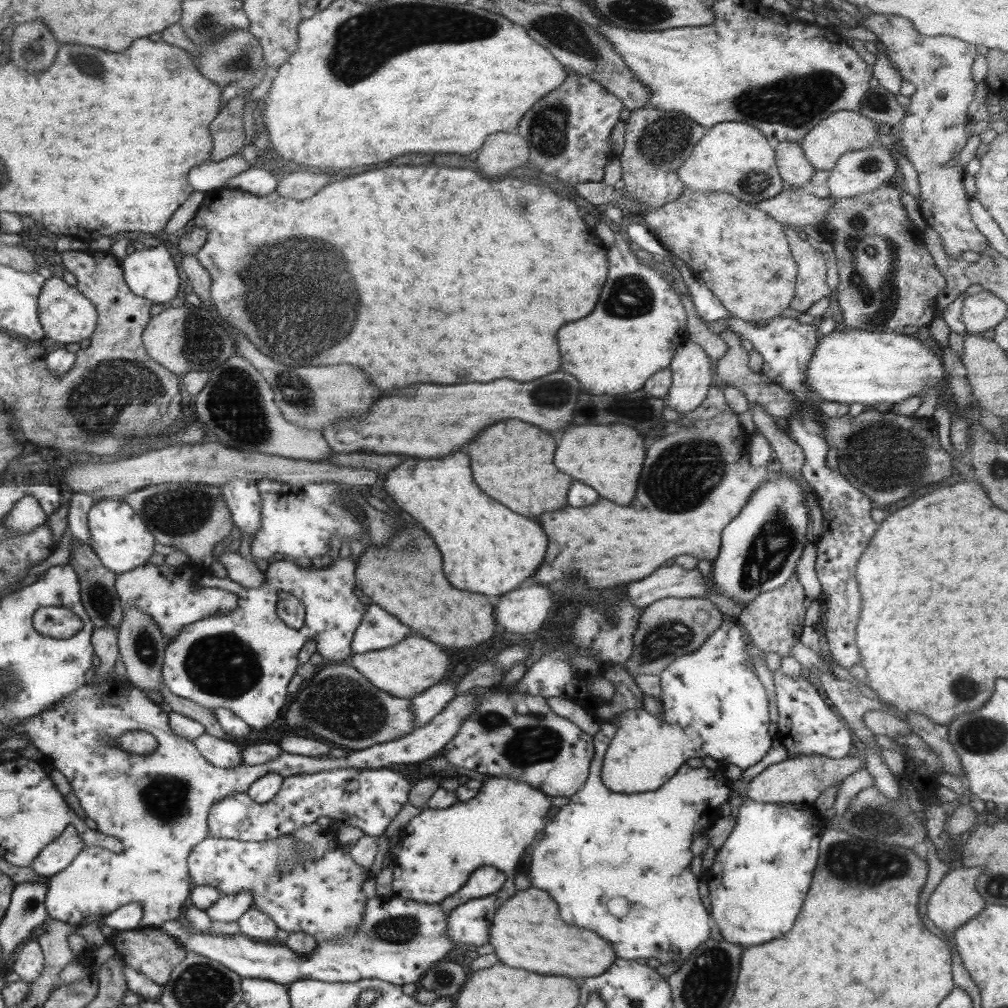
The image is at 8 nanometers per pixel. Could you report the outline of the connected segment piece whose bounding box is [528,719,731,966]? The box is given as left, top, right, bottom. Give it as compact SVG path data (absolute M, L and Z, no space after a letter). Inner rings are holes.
M615 719L612 721L601 721L600 730L593 736L595 754L589 767L588 779L586 783L581 786L581 789L570 797L568 804L562 806L562 810L560 810L558 814L554 814L554 818L552 818L550 822L546 822L546 828L543 830L546 836L544 836L537 845L533 846L528 879L532 887L541 889L554 898L554 902L556 902L558 908L560 908L560 916L562 916L562 920L564 920L566 924L576 924L576 926L580 926L580 928L590 928L592 932L596 932L596 934L600 934L602 938L606 938L606 940L612 944L612 948L618 959L626 959L633 962L638 960L638 958L656 958L656 960L660 960L661 964L679 960L678 962L681 966L689 957L689 954L692 954L700 944L715 934L711 913L706 911L706 908L702 905L702 901L700 900L700 894L698 894L698 878L690 872L690 864L692 864L693 858L692 852L690 852L690 844L692 844L692 838L694 838L695 834L703 832L704 829L710 826L710 822L722 816L720 806L729 800L731 782L723 775L723 767L710 770L710 768L705 766L693 768L684 764L678 769L671 781L666 782L658 788L658 790L654 790L651 793L612 792L602 783L601 771L606 749L610 746L610 741L616 732L616 723ZM616 896L624 896L624 898L630 902L630 912L628 912L624 918L616 918L616 916L612 916L610 912L606 912L606 902L608 902L610 898L616 898Z

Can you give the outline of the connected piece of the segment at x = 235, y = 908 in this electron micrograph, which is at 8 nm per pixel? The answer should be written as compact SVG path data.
M241 891L232 895L221 896L206 914L211 920L218 922L237 922L237 920L251 908L253 901L252 891Z

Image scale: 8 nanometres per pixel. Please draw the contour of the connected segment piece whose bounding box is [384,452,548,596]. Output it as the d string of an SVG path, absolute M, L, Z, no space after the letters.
M462 452L432 460L408 458L406 462L390 470L384 482L384 491L392 496L396 506L408 512L412 518L416 518L422 524L422 528L434 538L444 558L445 577L454 588L486 596L502 596L518 584L522 584L528 576L533 576L544 560L548 544L544 530L536 522L516 512L510 512L510 508L498 504L496 500L480 492L480 488L472 482L470 458Z

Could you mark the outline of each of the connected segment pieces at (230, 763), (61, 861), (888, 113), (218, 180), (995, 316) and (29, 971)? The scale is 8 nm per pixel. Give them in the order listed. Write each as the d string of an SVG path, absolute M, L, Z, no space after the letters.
M205 732L195 738L193 743L202 758L213 766L234 768L242 765L241 742L212 736Z
M73 827L65 831L54 842L47 844L34 859L31 869L42 877L52 877L70 866L78 853L85 847L82 838Z
M882 87L869 89L864 94L858 111L876 124L884 122L890 126L899 124L905 115L905 110L896 101L895 95Z
M241 153L225 158L220 162L208 160L188 173L188 182L198 192L208 192L212 189L221 189L233 176L249 169L248 163Z
M989 291L966 295L962 302L961 319L968 334L984 333L1006 319L1007 306Z
M36 939L24 942L14 954L14 960L10 964L11 976L24 982L34 982L43 968L43 952Z

